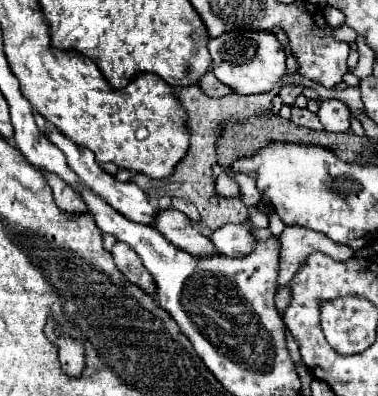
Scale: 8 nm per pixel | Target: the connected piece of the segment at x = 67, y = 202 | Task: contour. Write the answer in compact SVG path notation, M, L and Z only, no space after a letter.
M45 173L45 179L47 179L47 185L53 189L53 199L61 211L73 213L73 215L81 215L87 211L81 197L71 187L67 187L67 183L63 183L59 177L49 173Z

